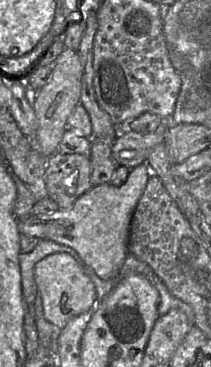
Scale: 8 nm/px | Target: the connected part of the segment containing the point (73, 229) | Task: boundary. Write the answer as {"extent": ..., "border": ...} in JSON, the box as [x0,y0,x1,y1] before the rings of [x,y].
{"extent":[18,164,151,280],"border":[[[141,164],[129,170],[128,177],[121,186],[98,185],[85,192],[68,209],[18,218],[19,233],[39,240],[52,240],[72,248],[83,265],[92,269],[101,279],[109,280],[119,273],[128,253],[133,212],[151,174],[149,167]]]}

